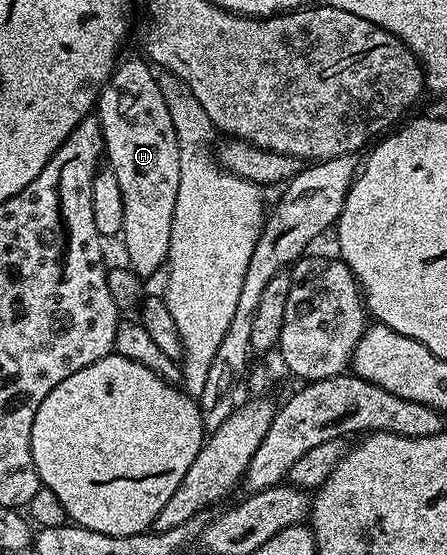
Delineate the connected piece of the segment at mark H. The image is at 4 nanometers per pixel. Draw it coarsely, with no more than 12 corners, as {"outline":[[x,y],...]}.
{"outline":[[144,59],[97,94],[128,267],[166,267],[179,142]]}

